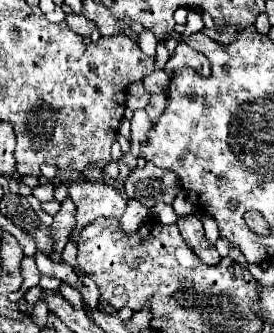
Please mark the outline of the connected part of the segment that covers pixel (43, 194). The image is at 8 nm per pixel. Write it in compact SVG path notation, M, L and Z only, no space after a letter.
M55 183L53 187L49 187L49 185L39 185L39 187L35 187L35 189L33 189L33 197L35 197L35 199L39 199L39 203L51 201L51 199L53 199L53 191L55 191L55 187L57 187L57 185L61 185L61 183Z

